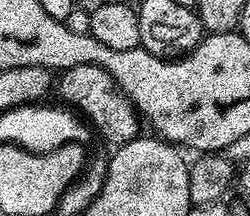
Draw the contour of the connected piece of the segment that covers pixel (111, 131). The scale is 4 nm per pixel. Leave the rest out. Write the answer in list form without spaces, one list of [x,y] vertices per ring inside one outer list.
[[[82,64],[62,69],[57,76],[57,92],[58,88],[59,96],[64,100],[62,103],[82,113],[89,121],[90,127],[95,132],[99,131],[105,139],[112,140],[112,145],[127,144],[140,135],[141,117],[134,104],[116,88],[111,75],[101,66]]]

